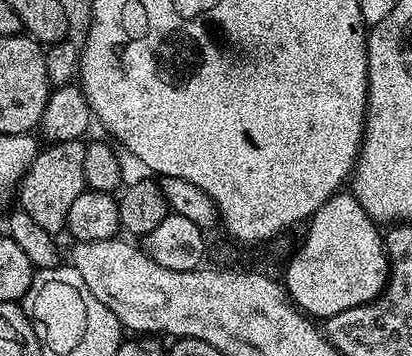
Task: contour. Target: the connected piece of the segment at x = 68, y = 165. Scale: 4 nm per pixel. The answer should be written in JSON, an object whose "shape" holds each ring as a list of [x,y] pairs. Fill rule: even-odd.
{"shape":[[[83,139],[48,144],[38,152],[32,165],[19,180],[19,207],[26,214],[30,214],[30,218],[34,218],[34,222],[38,222],[42,230],[53,234],[65,231],[64,223],[66,214],[70,214],[70,205],[74,203],[74,198],[78,198],[78,194],[86,190],[82,162],[86,162],[86,144]]]}

